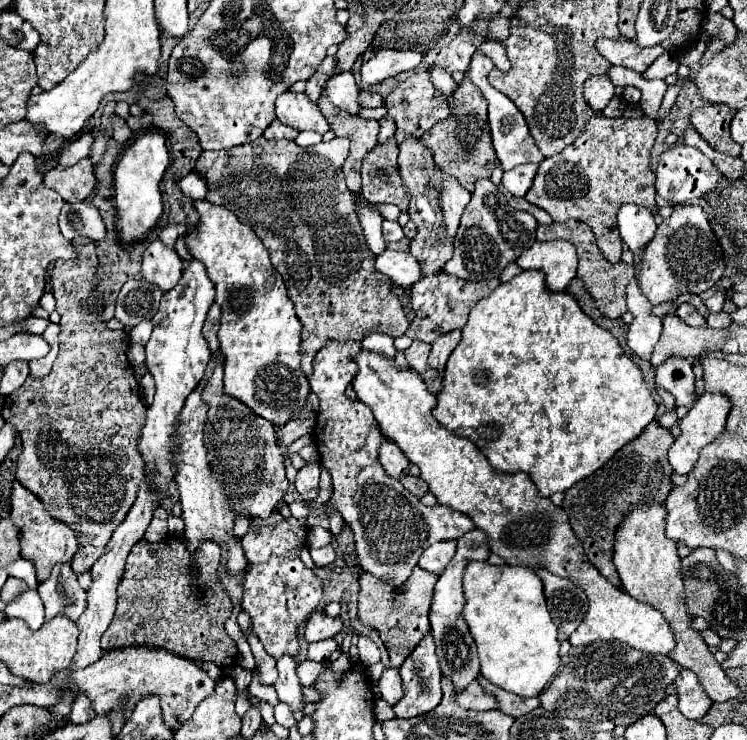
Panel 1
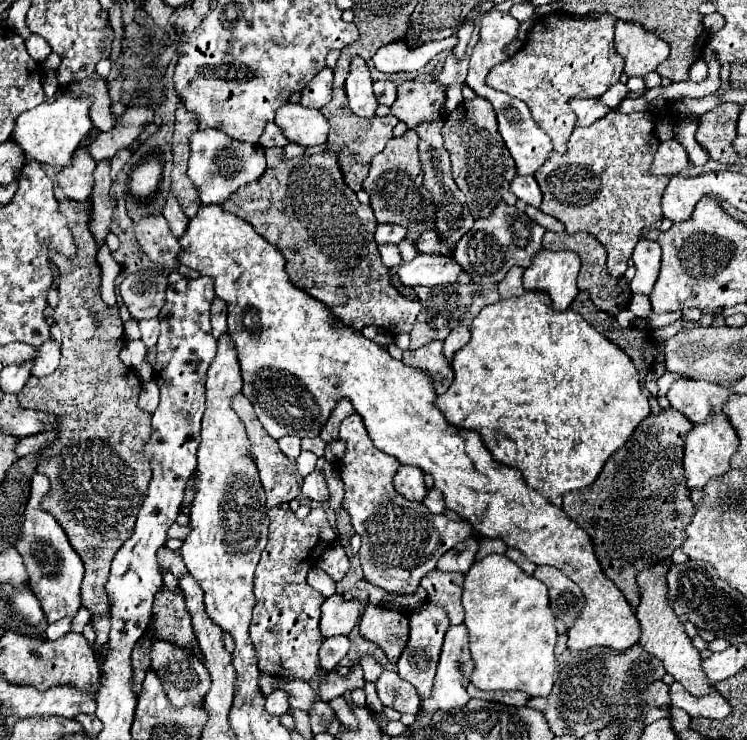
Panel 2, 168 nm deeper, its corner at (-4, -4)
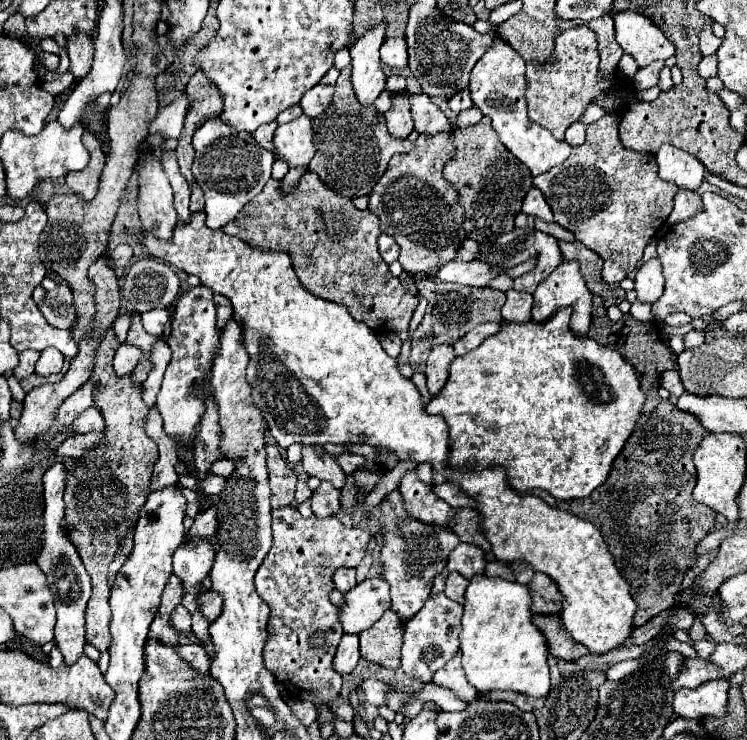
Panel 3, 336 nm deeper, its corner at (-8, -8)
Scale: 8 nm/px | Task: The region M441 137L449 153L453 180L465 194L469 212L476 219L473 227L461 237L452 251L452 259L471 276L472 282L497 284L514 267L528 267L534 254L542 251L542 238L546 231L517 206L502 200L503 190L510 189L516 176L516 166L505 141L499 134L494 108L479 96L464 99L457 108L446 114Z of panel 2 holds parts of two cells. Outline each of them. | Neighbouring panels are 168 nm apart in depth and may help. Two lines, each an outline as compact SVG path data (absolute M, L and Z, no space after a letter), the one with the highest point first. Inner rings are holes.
M479 96L464 99L457 108L446 114L440 134L449 153L453 180L465 194L469 212L474 219L489 216L500 203L503 190L510 189L516 176L516 166L499 134L493 106Z
M501 199L489 216L476 219L473 227L457 243L451 257L471 276L474 284L499 285L512 267L525 268L530 265L534 254L542 251L545 233L545 229L524 215L524 211L517 210L517 206L509 205Z

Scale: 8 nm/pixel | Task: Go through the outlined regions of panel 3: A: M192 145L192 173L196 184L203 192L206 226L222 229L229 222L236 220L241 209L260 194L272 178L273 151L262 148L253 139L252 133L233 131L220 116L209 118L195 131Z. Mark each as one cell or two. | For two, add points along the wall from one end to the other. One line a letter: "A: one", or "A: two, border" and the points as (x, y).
A: one

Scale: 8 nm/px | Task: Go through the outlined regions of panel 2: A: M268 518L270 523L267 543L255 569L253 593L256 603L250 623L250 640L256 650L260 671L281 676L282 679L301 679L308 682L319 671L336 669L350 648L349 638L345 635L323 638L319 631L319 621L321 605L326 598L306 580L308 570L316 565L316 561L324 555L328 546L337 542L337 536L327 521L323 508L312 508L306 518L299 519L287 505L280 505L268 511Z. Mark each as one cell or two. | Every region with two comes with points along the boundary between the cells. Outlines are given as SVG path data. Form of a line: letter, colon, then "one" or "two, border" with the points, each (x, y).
A: two, border (324, 639), (317, 651), (319, 668), (321, 670)

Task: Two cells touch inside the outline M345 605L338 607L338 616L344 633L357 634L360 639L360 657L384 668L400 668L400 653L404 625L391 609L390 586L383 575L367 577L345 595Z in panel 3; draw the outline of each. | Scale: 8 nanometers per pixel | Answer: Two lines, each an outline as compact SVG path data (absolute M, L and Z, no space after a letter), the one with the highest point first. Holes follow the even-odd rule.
M383 575L367 577L361 583L357 583L355 588L350 589L345 595L345 605L338 607L338 616L344 633L360 634L367 631L375 624L376 620L381 619L381 616L387 609L391 609L390 586Z
M387 609L371 628L358 634L360 657L378 666L399 670L404 632L404 625L397 613Z

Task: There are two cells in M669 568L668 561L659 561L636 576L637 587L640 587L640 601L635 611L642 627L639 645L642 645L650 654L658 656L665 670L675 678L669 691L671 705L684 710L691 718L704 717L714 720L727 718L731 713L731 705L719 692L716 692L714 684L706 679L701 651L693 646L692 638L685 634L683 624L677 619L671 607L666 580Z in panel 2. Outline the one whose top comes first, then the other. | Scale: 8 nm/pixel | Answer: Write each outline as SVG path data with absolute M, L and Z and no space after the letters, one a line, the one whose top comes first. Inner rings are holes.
M659 561L636 576L637 587L640 587L640 601L635 611L642 627L639 645L642 645L650 654L658 656L659 660L663 662L665 670L691 695L708 696L709 693L716 692L716 688L706 679L702 667L701 651L693 646L692 638L685 634L683 624L677 619L673 607L671 607L666 580L669 568L668 561Z
M675 681L669 691L671 705L684 710L691 718L704 717L714 720L727 718L731 713L731 705L719 692L709 693L708 696L696 697Z

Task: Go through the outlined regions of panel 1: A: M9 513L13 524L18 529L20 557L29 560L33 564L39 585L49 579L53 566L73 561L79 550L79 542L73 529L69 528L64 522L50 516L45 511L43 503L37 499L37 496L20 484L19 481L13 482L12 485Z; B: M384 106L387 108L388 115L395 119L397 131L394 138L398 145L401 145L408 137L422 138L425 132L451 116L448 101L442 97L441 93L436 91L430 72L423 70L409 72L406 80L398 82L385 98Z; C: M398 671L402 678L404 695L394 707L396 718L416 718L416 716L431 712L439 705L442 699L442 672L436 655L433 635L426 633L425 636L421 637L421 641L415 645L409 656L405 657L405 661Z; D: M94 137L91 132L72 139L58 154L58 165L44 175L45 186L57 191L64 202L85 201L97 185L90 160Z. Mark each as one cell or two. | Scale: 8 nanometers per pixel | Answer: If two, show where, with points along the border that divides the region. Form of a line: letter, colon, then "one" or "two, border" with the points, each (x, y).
A: one
B: one
C: one
D: two, border (89, 157), (77, 159), (72, 164), (66, 166), (57, 165)

